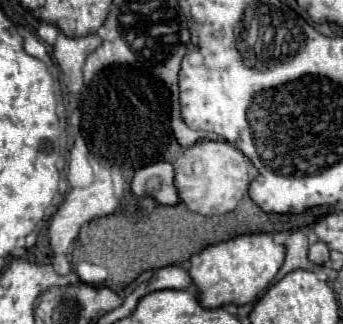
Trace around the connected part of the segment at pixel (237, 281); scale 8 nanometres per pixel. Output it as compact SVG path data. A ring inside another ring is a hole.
M243 234L227 242L211 244L191 258L191 278L199 288L201 304L205 308L217 308L223 304L249 304L269 288L271 280L279 272L285 260L285 246L273 240L273 234Z

